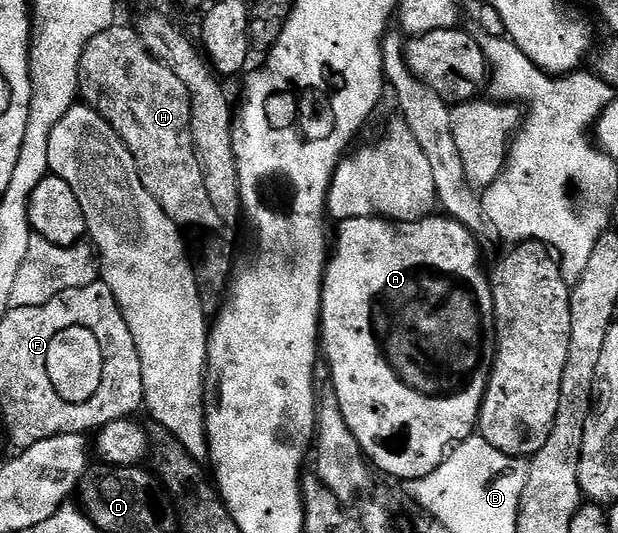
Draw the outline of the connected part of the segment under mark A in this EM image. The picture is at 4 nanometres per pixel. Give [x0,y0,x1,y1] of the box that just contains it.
[322,215,496,483]

